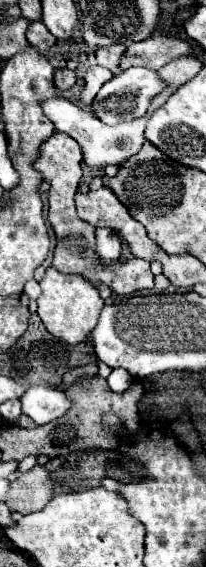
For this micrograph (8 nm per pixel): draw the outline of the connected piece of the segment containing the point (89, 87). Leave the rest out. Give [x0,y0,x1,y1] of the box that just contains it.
[78,66,112,108]

